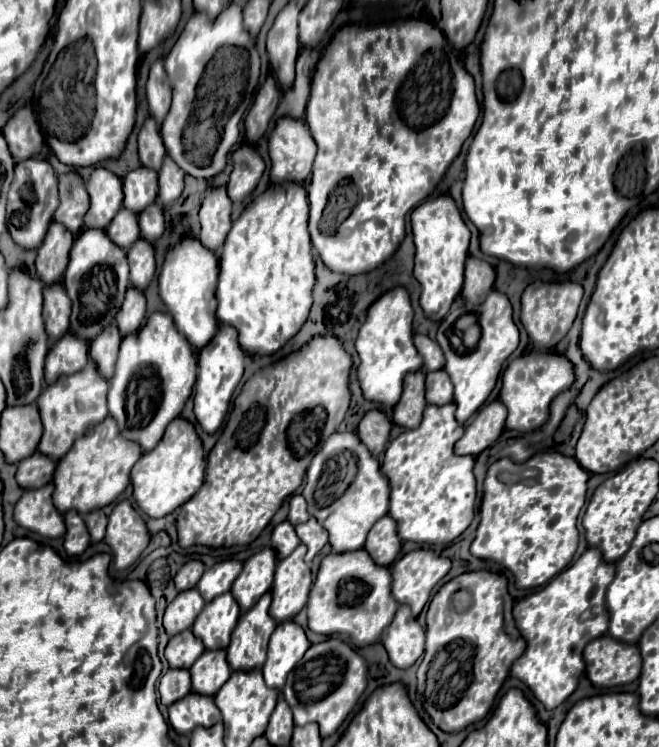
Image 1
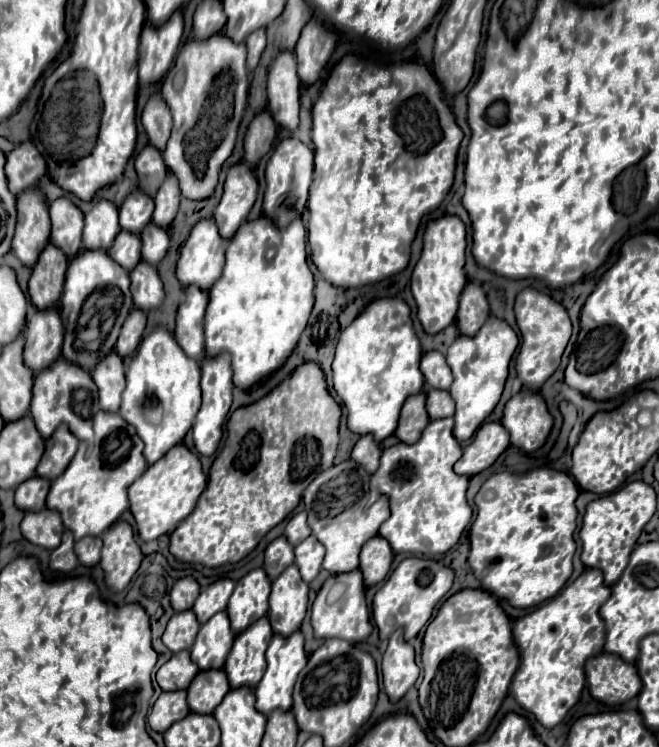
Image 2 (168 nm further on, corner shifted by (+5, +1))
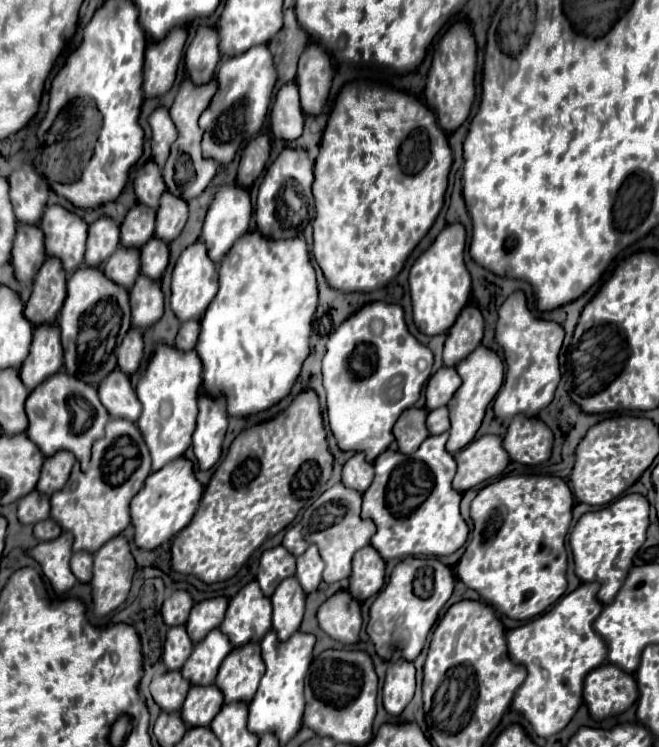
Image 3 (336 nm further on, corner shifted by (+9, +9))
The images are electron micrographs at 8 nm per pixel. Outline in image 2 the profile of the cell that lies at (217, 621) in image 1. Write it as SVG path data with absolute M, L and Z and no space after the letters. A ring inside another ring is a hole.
M217 612L217 616L211 616L205 624L201 624L191 648L191 660L197 662L201 670L221 668L233 646L233 638L235 632L229 624L227 612Z

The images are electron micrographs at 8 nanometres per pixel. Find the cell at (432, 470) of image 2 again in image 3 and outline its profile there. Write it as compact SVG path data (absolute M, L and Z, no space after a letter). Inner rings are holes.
M447 434L441 436L429 436L421 448L409 456L393 450L385 450L377 460L375 460L375 480L371 488L363 494L363 514L361 518L369 518L375 522L377 532L371 538L371 546L381 554L383 560L405 560L411 556L431 556L431 558L441 558L441 556L451 556L457 552L467 536L469 528L465 520L461 518L459 512L459 502L461 494L451 488L451 480L457 470L455 458L447 452Z

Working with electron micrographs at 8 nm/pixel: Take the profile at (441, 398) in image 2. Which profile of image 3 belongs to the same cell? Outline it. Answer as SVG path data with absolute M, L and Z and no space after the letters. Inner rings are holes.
M447 408L431 410L429 416L427 416L427 428L435 436L449 432L449 428L451 428L451 424L449 424L449 410Z

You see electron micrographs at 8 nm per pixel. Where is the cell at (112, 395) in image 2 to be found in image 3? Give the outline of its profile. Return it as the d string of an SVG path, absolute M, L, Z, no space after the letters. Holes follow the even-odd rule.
M121 370L111 372L101 382L99 398L111 418L123 418L137 424L137 416L141 416L141 402L137 400L129 378Z

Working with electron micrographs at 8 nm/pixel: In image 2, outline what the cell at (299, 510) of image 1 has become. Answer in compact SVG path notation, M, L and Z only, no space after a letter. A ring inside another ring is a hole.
M301 510L301 512L295 512L289 516L289 522L287 522L287 528L285 528L285 538L291 546L299 544L303 538L307 538L311 534L311 528L307 526L307 512Z

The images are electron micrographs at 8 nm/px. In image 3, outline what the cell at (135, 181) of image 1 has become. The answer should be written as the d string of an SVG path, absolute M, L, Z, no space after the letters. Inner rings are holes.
M137 204L121 226L121 246L141 250L155 236L155 210Z

